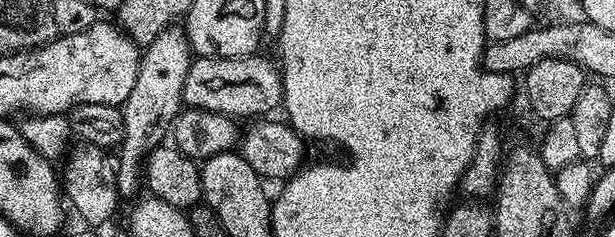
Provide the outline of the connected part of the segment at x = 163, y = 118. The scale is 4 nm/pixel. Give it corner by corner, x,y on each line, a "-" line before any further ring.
181,26
165,27
156,37
156,41
145,44
138,63
136,85
132,85
132,93
128,93
122,108
122,156
116,159
115,184
119,196
137,196
144,187
144,164
146,156
156,147
167,142
166,134
171,134
176,120
183,110
182,94
184,93
184,77
188,77
188,69
192,62
190,43
186,40
185,30

